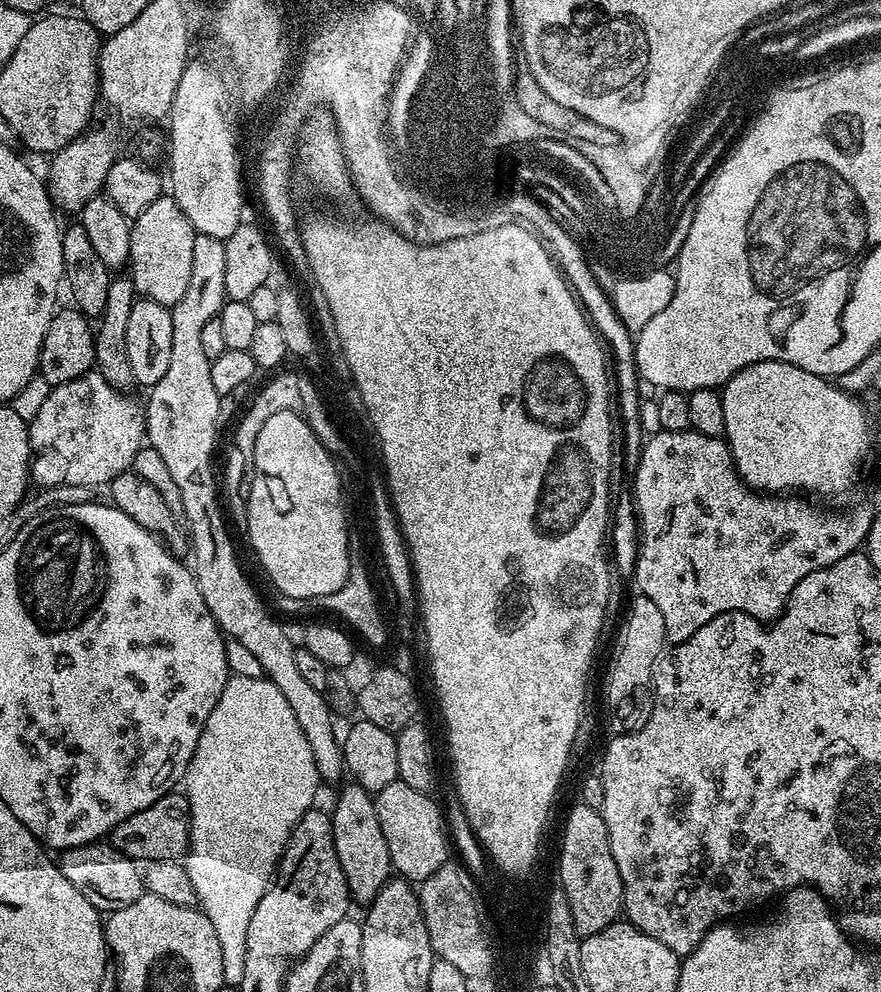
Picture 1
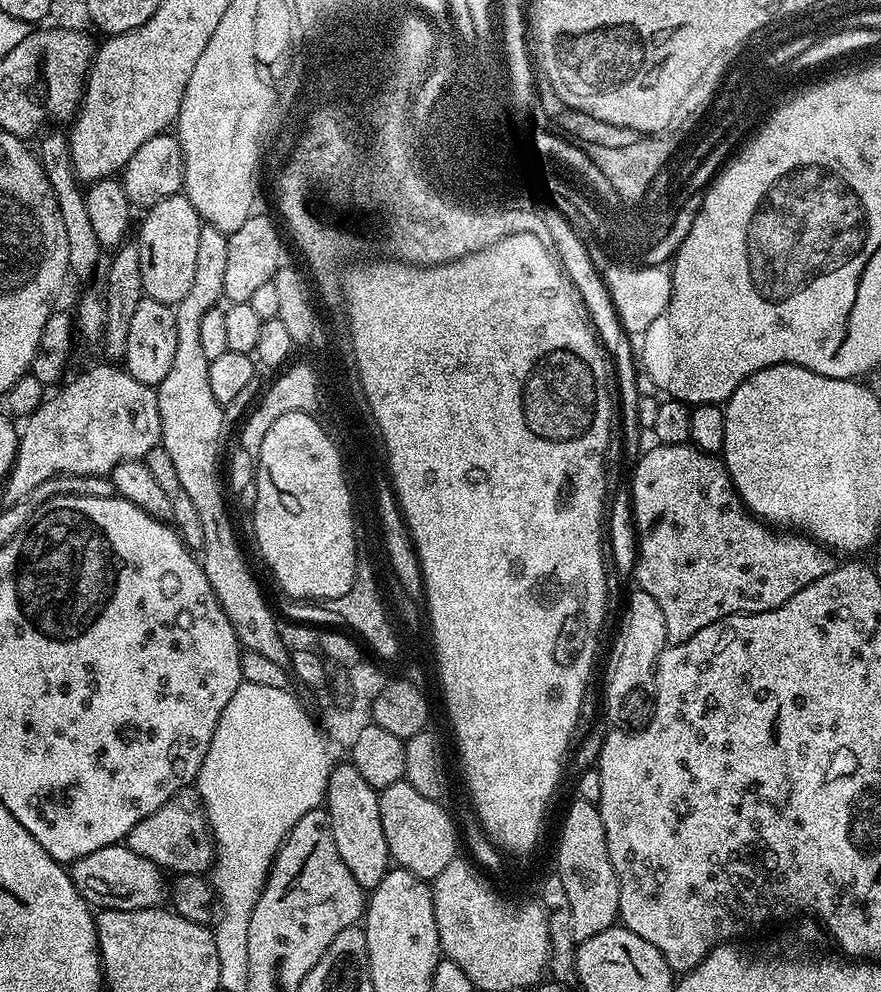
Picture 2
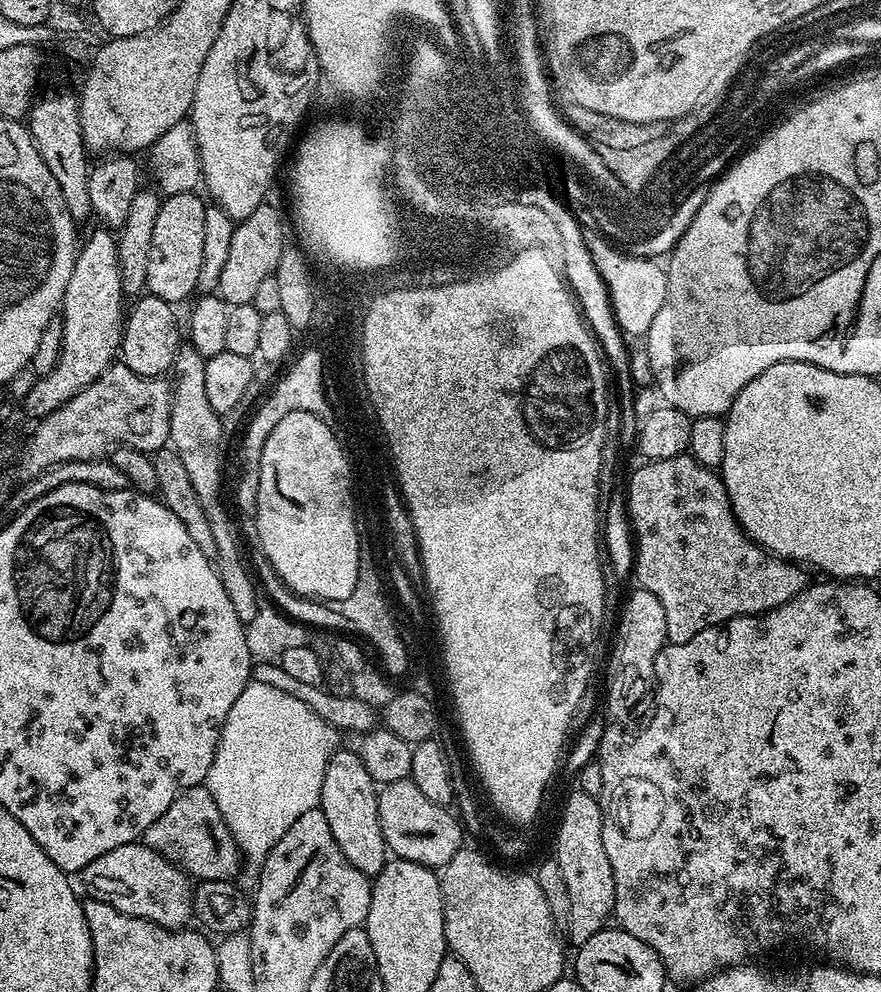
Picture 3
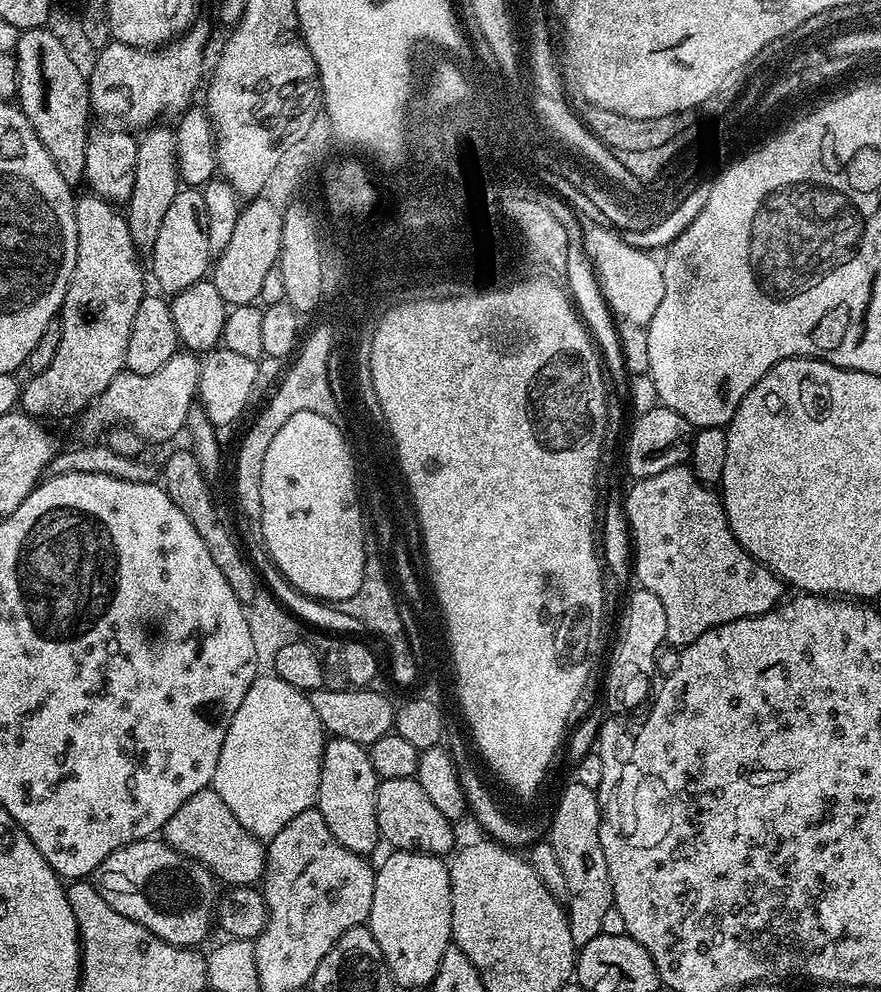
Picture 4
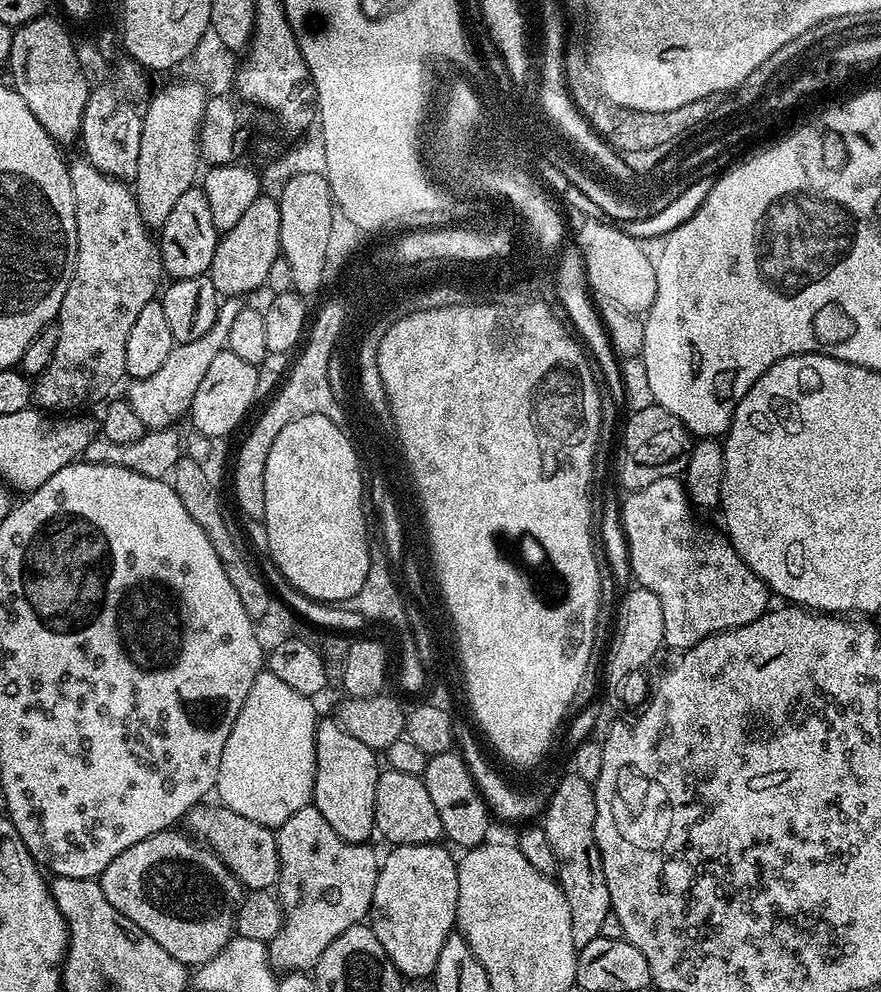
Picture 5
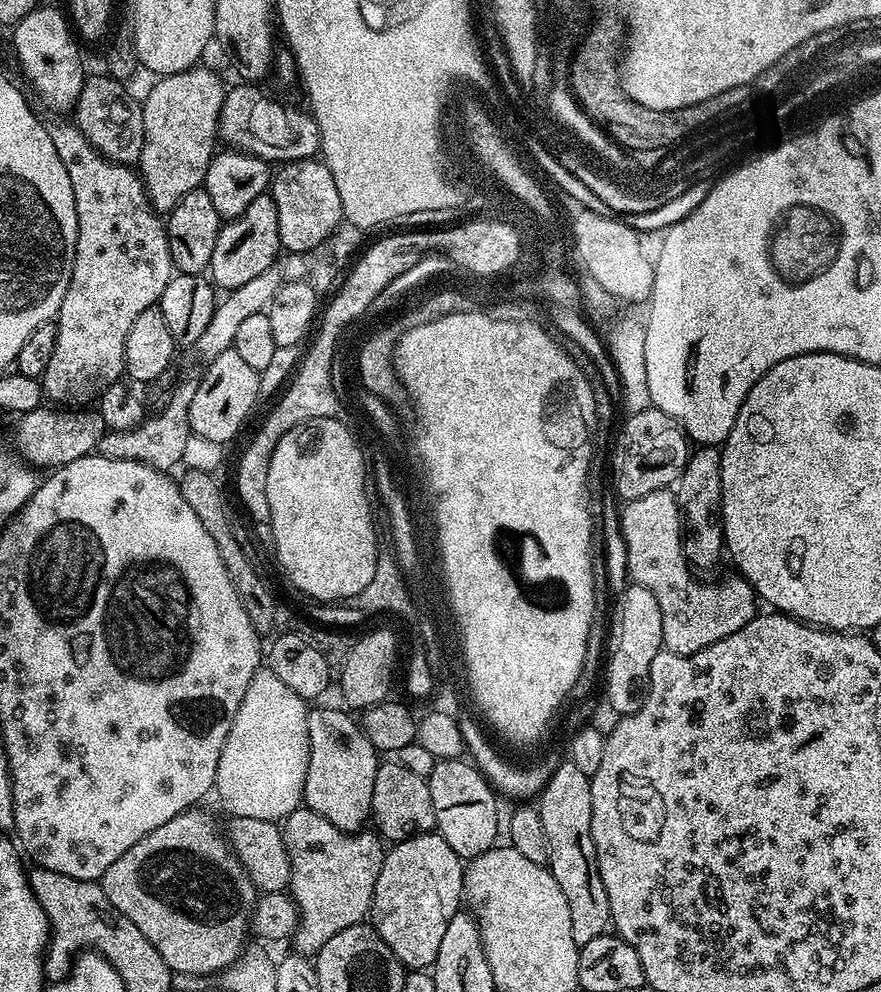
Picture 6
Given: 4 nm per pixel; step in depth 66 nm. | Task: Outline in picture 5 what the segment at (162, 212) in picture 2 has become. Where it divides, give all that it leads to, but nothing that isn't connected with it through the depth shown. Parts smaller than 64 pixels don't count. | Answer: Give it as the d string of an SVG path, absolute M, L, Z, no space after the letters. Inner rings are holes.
M194 186L178 198L170 218L158 229L160 261L165 273L172 280L185 280L203 276L212 267L218 233L214 221L210 219L210 202L206 202L203 187Z

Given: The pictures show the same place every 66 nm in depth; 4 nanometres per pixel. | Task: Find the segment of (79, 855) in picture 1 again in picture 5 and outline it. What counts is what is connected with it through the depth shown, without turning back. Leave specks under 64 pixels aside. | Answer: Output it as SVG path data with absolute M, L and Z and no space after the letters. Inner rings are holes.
M180 830L159 832L142 842L134 842L134 846L130 846L130 850L122 850L122 854L118 854L118 858L114 858L114 862L110 862L110 866L106 866L106 870L100 873L98 879L102 886L102 894L106 894L106 899L109 900L110 906L114 906L114 910L126 914L126 918L130 918L130 922L134 922L134 926L142 926L142 930L146 930L146 934L150 934L150 938L154 938L154 942L158 942L158 946L162 946L162 950L166 950L166 954L178 958L178 962L183 964L201 966L210 962L220 950L233 940L236 930L236 912L240 909L240 901L244 899L246 889L241 884L240 879L212 853L208 845L200 843L199 840L189 835L187 831L176 831Z

